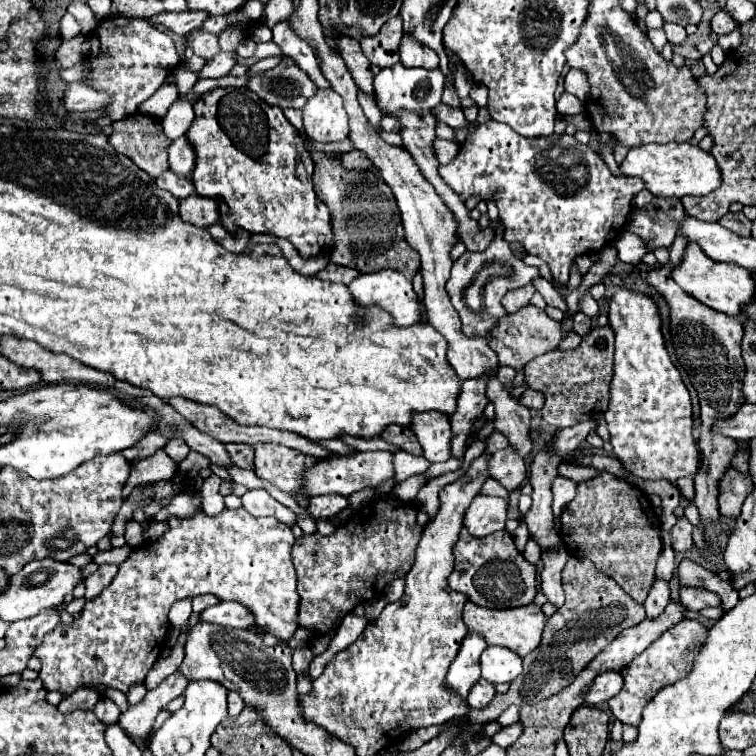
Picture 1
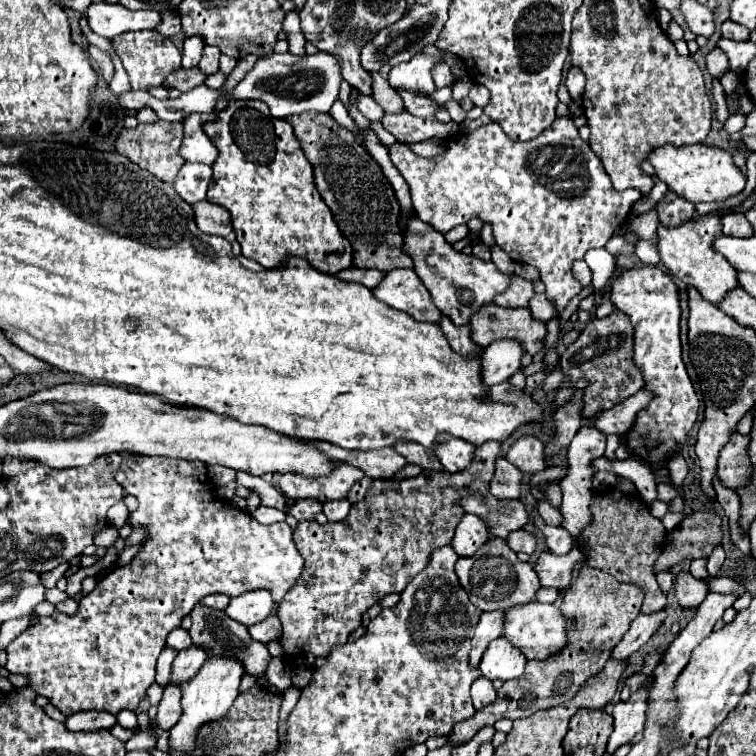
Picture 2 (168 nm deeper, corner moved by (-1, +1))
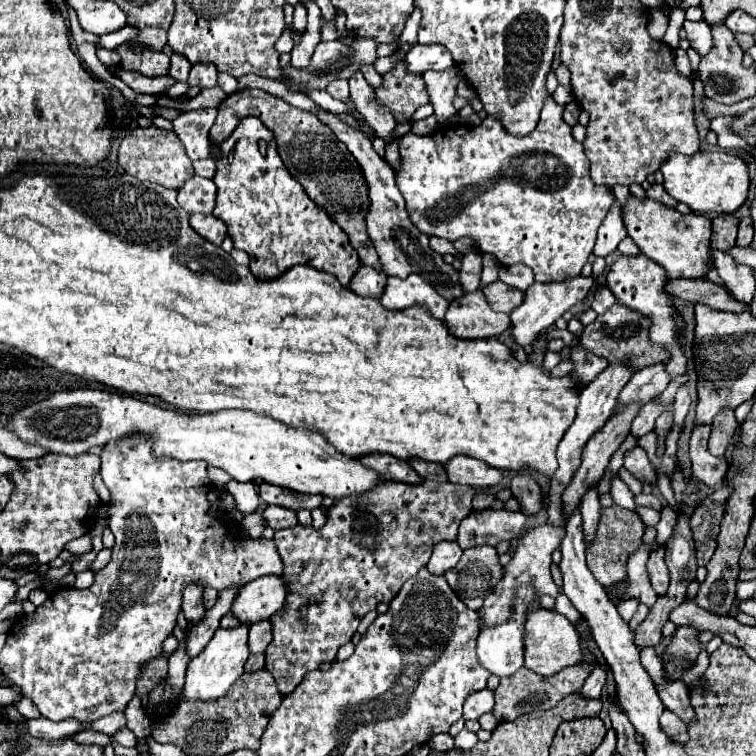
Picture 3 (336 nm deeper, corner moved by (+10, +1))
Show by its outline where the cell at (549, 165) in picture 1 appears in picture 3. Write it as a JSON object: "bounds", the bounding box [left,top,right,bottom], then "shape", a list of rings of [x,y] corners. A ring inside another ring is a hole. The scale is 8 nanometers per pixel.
{"bounds":[396,94,614,282],"shape":[[[548,94],[546,100],[544,100],[544,108],[542,108],[542,114],[540,114],[536,130],[532,130],[526,136],[512,136],[512,134],[508,134],[504,130],[504,126],[492,116],[488,116],[480,126],[468,126],[468,124],[444,126],[444,128],[438,128],[436,132],[432,132],[428,136],[418,136],[414,132],[404,134],[402,140],[400,140],[402,166],[400,166],[400,170],[396,170],[396,180],[398,180],[400,192],[402,192],[404,200],[406,200],[406,210],[408,210],[408,216],[412,220],[412,224],[416,224],[416,228],[420,232],[428,234],[428,236],[446,238],[450,242],[468,236],[468,238],[476,240],[480,252],[488,252],[488,254],[496,256],[496,260],[500,264],[508,266],[508,264],[518,264],[520,262],[520,264],[526,264],[528,268],[532,268],[536,282],[560,282],[564,278],[580,274],[580,270],[584,268],[588,256],[592,254],[592,248],[594,248],[594,242],[596,242],[596,232],[598,232],[606,212],[610,210],[610,206],[614,202],[614,196],[606,190],[606,186],[596,186],[592,182],[590,168],[588,168],[588,158],[584,154],[584,146],[572,138],[572,128],[562,120],[562,114],[564,114],[564,106],[556,104],[552,94]]]}

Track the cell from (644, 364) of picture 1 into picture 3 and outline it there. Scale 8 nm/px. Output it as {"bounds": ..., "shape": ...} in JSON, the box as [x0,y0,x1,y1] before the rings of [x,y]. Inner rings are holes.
{"bounds":[608,256,686,376],"shape":[[[620,256],[608,272],[608,288],[614,292],[618,302],[650,316],[652,320],[650,340],[656,344],[662,344],[666,350],[672,352],[672,358],[666,360],[666,368],[672,376],[678,376],[678,374],[684,374],[686,370],[686,356],[676,346],[676,324],[672,318],[676,310],[668,304],[670,296],[664,292],[664,286],[666,286],[666,270],[646,256]]]}

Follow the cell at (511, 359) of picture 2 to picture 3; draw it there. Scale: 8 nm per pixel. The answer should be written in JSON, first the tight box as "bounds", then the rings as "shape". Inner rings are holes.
{"bounds":[512,274,594,346],"shape":[[[578,274],[578,278],[566,278],[564,282],[550,282],[550,284],[538,284],[534,282],[528,290],[526,290],[526,298],[522,302],[522,306],[518,306],[512,314],[512,336],[516,340],[516,344],[520,346],[528,346],[534,342],[534,338],[546,330],[548,326],[552,326],[558,318],[562,318],[562,314],[572,308],[574,304],[578,304],[580,300],[586,298],[586,294],[590,292],[594,280],[590,276],[582,276]]]}

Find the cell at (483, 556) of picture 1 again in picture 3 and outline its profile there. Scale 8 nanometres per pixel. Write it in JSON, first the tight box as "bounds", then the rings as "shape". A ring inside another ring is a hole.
{"bounds":[444,546,502,610],"shape":[[[476,546],[464,550],[460,562],[444,578],[470,610],[480,610],[486,594],[500,582],[502,566],[492,546]]]}

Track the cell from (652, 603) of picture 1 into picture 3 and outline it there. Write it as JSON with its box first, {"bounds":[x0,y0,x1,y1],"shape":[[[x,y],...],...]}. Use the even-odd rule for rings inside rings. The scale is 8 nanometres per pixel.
{"bounds":[580,666,606,700],"shape":[[[596,666],[596,670],[586,678],[584,686],[580,688],[580,694],[588,700],[594,700],[594,698],[600,698],[600,692],[602,692],[602,686],[606,682],[606,670],[602,670],[600,666]]]}

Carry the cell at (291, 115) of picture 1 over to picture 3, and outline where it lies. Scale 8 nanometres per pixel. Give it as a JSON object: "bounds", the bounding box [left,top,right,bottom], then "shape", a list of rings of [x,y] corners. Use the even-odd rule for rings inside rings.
{"bounds":[210,90,382,270],"shape":[[[236,90],[234,94],[226,96],[226,100],[218,106],[218,118],[210,130],[212,158],[220,158],[220,142],[230,138],[230,134],[236,130],[240,120],[246,116],[260,118],[262,124],[268,130],[272,130],[278,144],[278,154],[284,166],[288,168],[288,172],[292,174],[292,178],[296,178],[304,186],[306,194],[318,206],[322,206],[332,216],[332,220],[348,234],[350,244],[358,252],[362,264],[382,270],[378,254],[366,232],[366,220],[364,220],[364,214],[368,210],[366,180],[362,176],[360,166],[354,162],[352,154],[334,136],[334,132],[310,112],[294,108],[282,98],[276,98],[264,90]]]}

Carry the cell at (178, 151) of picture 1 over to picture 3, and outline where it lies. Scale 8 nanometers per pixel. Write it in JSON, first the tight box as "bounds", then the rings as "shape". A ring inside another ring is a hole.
{"bounds":[172,108,218,160],"shape":[[[204,108],[180,114],[178,118],[172,120],[174,132],[186,146],[186,154],[190,156],[190,160],[210,158],[208,132],[216,120],[216,114],[218,114],[216,108]]]}

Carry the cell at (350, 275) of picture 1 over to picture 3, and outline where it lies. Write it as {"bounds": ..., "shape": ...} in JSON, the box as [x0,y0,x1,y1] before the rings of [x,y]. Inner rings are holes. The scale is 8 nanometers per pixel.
{"bounds":[350,266,388,298],"shape":[[[360,266],[360,270],[354,274],[350,288],[360,294],[360,296],[370,296],[370,298],[380,298],[384,292],[388,276],[382,270],[374,270],[370,266]]]}

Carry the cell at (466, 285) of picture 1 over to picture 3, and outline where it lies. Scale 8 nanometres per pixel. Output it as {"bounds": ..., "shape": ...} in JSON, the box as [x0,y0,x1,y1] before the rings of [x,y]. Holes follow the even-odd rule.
{"bounds":[312,110,464,300],"shape":[[[314,110],[312,112],[314,116],[320,116],[320,122],[324,122],[326,126],[330,126],[330,130],[334,130],[336,138],[340,142],[346,144],[348,152],[356,158],[356,162],[360,164],[362,168],[362,174],[368,182],[368,200],[370,200],[370,206],[368,206],[368,214],[366,214],[366,226],[368,226],[368,234],[372,238],[372,244],[380,256],[380,262],[382,262],[382,270],[388,274],[388,276],[400,276],[402,274],[410,274],[410,272],[418,272],[424,280],[428,280],[436,290],[440,290],[440,294],[446,298],[446,300],[454,300],[454,298],[460,298],[464,292],[462,292],[462,286],[458,282],[458,272],[448,266],[440,254],[432,252],[430,248],[430,238],[426,234],[422,234],[420,230],[416,230],[416,226],[410,222],[408,214],[406,214],[406,208],[404,208],[404,198],[396,186],[396,176],[394,176],[394,170],[386,164],[386,160],[382,160],[374,148],[372,148],[372,142],[368,136],[364,136],[360,130],[348,126],[346,122],[342,122],[342,118],[334,112],[328,112],[328,110]]]}

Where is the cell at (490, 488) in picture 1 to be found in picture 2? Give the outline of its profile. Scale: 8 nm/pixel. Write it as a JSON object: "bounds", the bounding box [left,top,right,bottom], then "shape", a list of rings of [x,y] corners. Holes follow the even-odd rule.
{"bounds":[459,494,529,538],"shape":[[[471,494],[471,498],[463,498],[459,502],[465,512],[479,514],[489,526],[491,536],[507,538],[509,532],[519,530],[527,524],[529,514],[519,500],[499,500],[493,494]]]}

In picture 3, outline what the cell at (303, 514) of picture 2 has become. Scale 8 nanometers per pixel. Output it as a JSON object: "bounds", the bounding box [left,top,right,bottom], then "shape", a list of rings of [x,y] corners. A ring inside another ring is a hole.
{"bounds":[262,506,298,530],"shape":[[[268,506],[264,512],[262,512],[262,518],[264,518],[264,524],[274,528],[274,530],[282,530],[282,528],[292,528],[298,524],[296,520],[296,512],[292,510],[284,510],[280,506]]]}

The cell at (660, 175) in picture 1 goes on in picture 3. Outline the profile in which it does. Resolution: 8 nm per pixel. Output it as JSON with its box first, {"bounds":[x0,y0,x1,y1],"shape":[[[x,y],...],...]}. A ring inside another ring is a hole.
{"bounds":[660,150,750,214],"shape":[[[722,150],[696,152],[692,156],[670,154],[670,160],[662,164],[660,170],[664,174],[664,188],[668,190],[668,194],[678,202],[688,204],[692,212],[732,214],[748,200],[748,188],[750,188],[748,164],[738,154],[734,156]]]}

